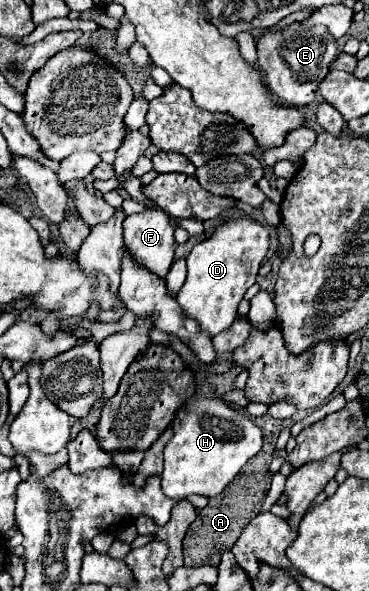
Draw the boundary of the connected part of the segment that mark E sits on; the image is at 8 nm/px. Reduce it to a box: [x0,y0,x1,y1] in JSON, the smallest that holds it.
[257,24,337,108]

